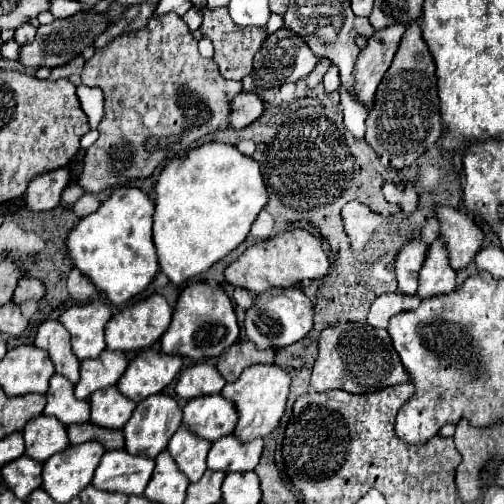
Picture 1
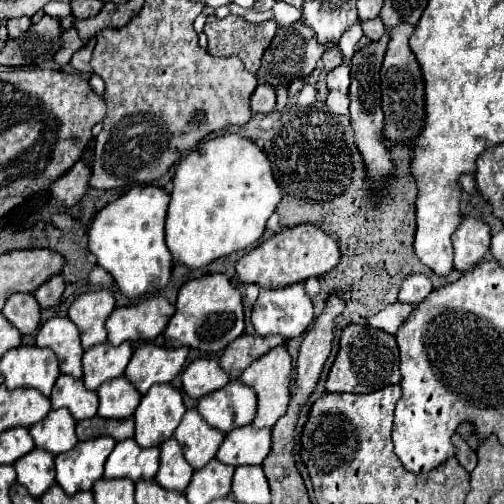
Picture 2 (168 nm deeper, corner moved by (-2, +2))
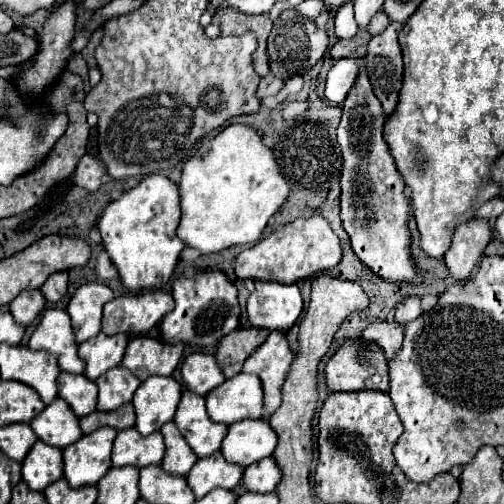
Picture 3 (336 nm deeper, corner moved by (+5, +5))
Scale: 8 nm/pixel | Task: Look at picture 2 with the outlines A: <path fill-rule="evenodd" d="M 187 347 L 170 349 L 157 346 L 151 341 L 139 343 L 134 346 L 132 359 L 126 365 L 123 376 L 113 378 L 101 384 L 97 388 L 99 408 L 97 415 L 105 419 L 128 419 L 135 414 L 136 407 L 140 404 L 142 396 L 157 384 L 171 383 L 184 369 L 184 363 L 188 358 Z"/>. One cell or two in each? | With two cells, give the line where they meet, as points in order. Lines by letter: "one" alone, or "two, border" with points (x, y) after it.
A: two, border (123, 376), (133, 385), (142, 395)

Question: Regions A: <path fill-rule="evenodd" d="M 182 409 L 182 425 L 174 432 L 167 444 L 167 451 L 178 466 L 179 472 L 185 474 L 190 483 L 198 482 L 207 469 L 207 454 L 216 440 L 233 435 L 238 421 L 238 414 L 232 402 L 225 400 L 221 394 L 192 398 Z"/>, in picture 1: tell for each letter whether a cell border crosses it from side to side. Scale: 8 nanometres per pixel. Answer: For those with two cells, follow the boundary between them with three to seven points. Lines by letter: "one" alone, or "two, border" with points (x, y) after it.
A: two, border (182, 425), (197, 437), (213, 442)

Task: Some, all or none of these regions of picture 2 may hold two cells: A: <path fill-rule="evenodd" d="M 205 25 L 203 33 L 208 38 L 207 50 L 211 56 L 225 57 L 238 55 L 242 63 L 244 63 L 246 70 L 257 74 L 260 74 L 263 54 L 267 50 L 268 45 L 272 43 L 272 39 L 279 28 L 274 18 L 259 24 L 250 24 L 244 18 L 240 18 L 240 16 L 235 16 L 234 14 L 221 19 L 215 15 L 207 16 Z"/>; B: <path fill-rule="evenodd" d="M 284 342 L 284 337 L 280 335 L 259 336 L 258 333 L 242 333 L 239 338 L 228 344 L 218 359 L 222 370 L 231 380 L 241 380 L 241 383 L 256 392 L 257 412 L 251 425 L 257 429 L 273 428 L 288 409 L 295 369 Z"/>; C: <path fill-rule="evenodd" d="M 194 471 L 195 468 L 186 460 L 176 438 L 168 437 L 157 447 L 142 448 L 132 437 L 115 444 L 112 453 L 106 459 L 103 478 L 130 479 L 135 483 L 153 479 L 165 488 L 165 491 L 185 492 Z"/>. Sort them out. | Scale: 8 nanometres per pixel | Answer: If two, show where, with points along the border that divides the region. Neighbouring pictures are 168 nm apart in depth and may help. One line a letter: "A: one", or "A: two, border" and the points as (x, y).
A: one
B: two, border (283, 344), (273, 347), (257, 358), (238, 377), (239, 379)
C: two, border (158, 446), (160, 451), (159, 467), (153, 479)

